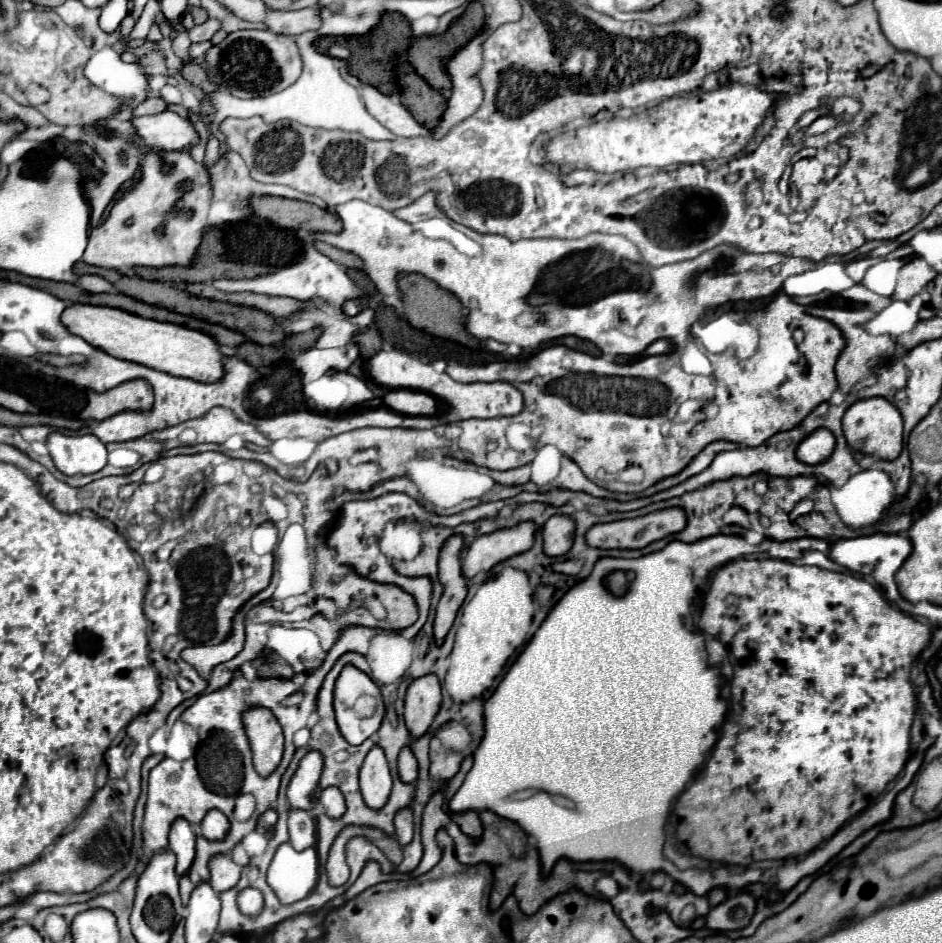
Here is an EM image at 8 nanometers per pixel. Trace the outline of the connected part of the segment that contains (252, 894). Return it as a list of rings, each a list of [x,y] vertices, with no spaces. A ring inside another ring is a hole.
[[[251,887],[243,889],[237,897],[237,907],[247,917],[257,917],[257,913],[261,913],[261,909],[263,909],[263,895],[257,889],[251,889]]]

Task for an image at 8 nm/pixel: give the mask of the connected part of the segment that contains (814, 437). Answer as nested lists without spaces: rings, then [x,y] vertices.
[[[817,429],[805,437],[797,447],[797,459],[807,465],[817,465],[835,449],[835,437],[827,429]]]

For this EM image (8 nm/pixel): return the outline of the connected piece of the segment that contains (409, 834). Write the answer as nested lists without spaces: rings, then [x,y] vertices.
[[[409,807],[401,809],[395,815],[395,837],[401,847],[409,845],[409,841],[413,839],[413,815],[411,815]]]

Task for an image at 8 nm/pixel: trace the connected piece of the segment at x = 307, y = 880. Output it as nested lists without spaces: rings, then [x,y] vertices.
[[[283,843],[269,865],[267,883],[283,905],[305,899],[317,883],[317,851],[313,847],[295,851]]]

